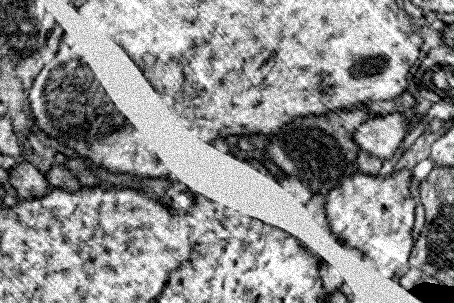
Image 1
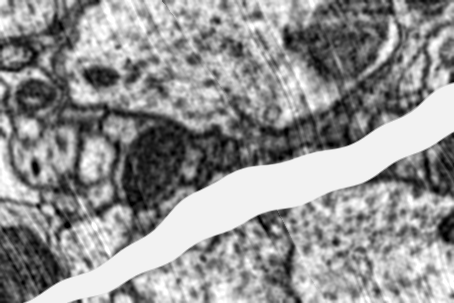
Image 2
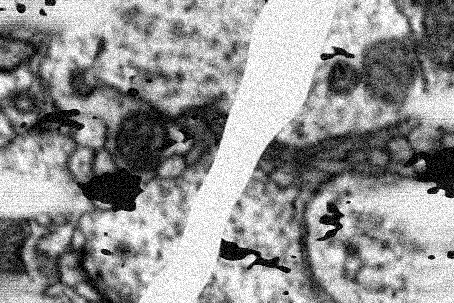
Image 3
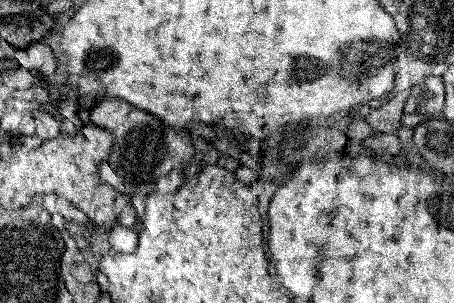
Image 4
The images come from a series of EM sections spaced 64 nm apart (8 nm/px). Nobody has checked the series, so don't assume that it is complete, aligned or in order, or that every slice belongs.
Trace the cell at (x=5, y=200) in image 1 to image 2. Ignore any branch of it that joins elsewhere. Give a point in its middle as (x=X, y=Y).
(x=451, y=169)

